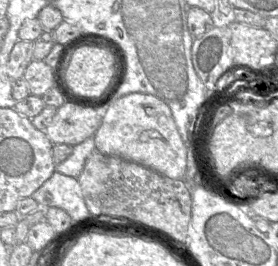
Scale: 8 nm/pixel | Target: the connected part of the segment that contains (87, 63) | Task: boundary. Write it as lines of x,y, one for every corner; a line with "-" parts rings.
80,47
71,56
64,84
71,95
92,100
107,87
112,75
113,57
104,49

